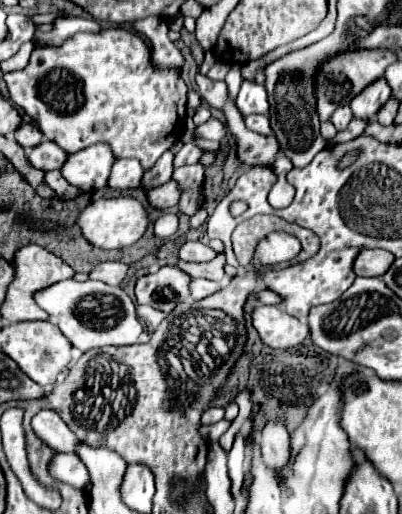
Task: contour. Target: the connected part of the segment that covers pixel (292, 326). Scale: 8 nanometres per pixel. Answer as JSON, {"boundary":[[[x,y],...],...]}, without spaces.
{"boundary":[[[256,307],[252,313],[252,323],[262,341],[272,349],[292,349],[296,345],[302,345],[310,335],[310,327],[306,323],[288,315],[280,307]]]}

